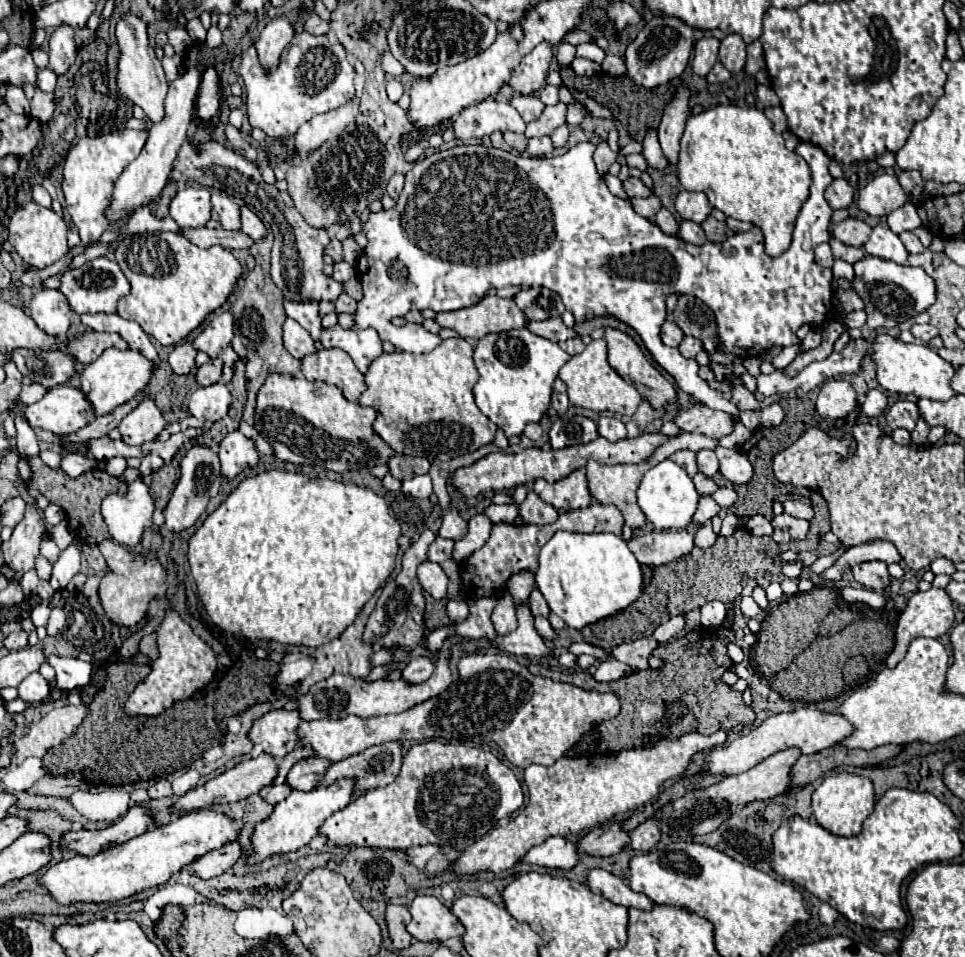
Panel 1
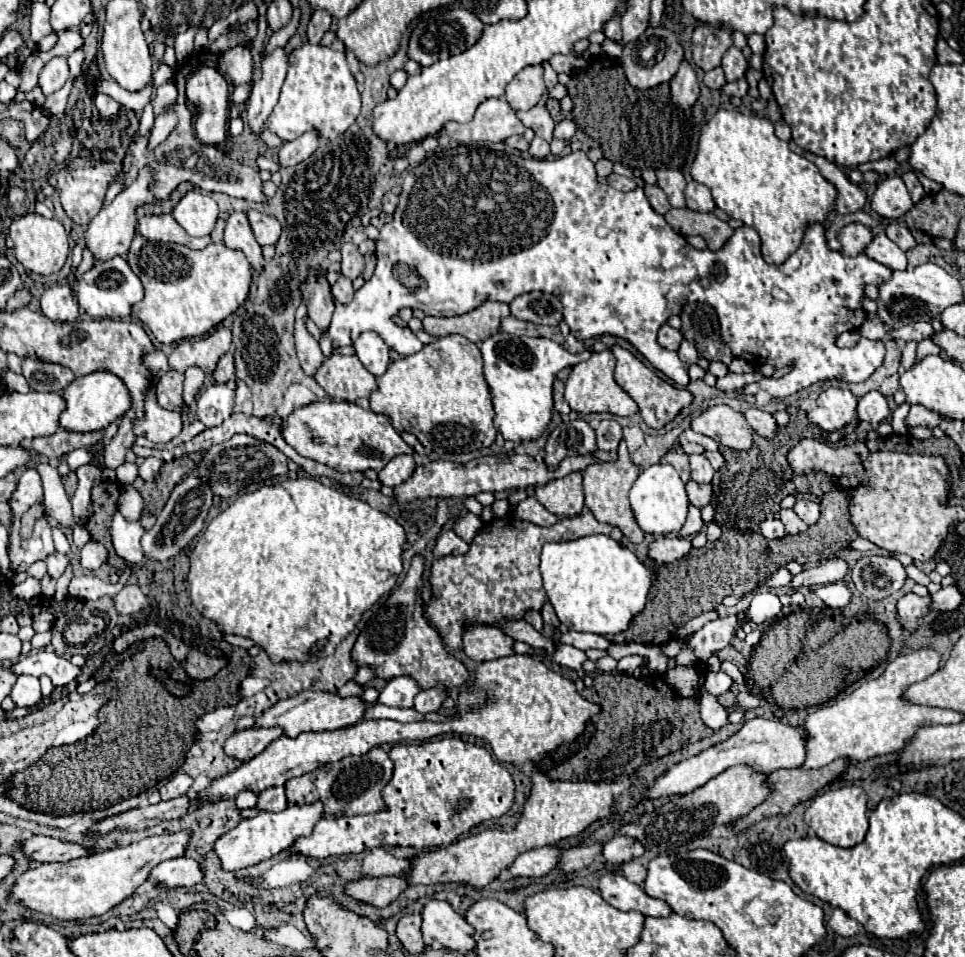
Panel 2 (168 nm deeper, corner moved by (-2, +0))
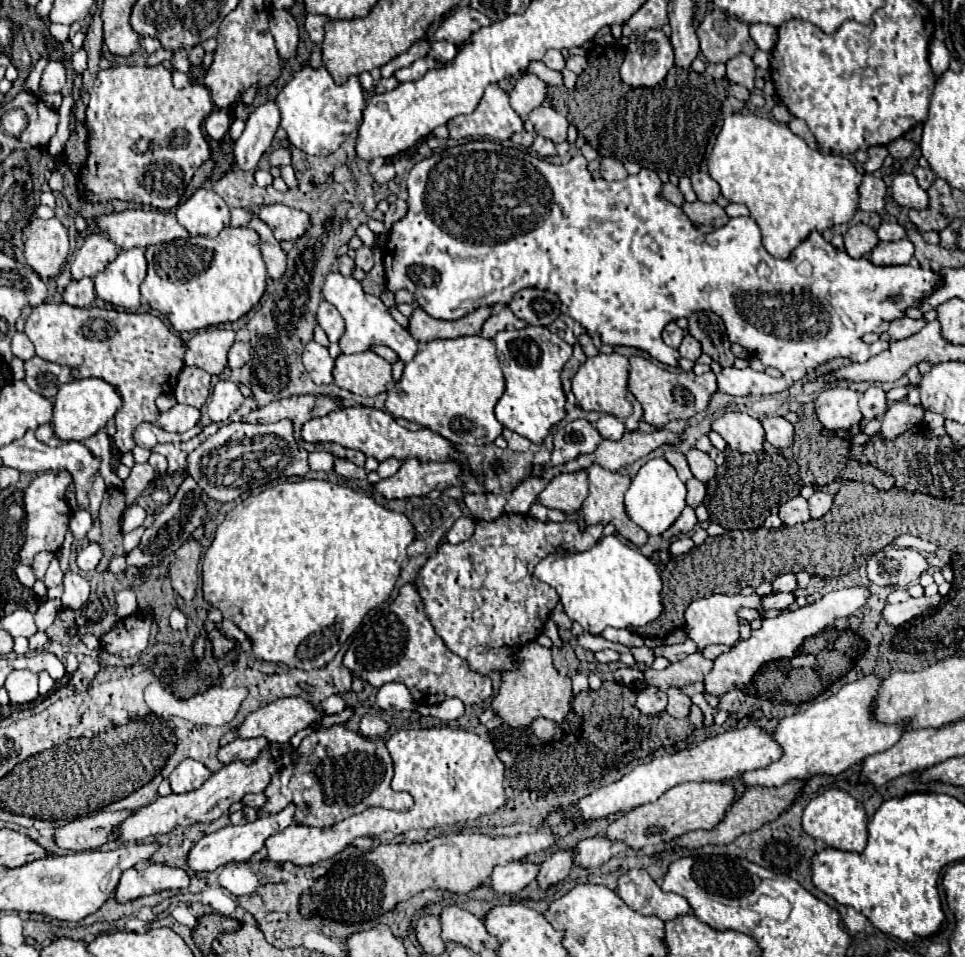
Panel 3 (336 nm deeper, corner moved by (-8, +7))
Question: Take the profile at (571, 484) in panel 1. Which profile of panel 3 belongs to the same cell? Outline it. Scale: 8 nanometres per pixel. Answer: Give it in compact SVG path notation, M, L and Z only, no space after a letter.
M578 470L558 474L556 478L552 478L548 486L540 492L538 502L542 502L546 508L556 508L562 510L564 514L572 514L582 508L586 494L588 494L588 476L584 470Z

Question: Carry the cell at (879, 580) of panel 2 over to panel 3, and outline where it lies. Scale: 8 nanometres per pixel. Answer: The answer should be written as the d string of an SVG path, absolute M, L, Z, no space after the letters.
M886 546L866 560L866 576L870 584L876 586L898 586L904 588L922 572L928 570L924 556L920 556L912 548L896 548Z

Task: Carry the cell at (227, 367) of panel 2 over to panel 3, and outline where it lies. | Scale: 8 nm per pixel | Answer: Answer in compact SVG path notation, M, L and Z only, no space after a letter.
M234 342L228 352L228 366L230 370L242 368L250 360L250 344L248 342Z

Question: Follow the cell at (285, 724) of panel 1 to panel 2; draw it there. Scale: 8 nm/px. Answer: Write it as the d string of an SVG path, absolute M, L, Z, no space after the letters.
M252 727L246 731L236 731L226 739L224 753L238 761L250 761L258 753L262 753L280 735L282 735L282 731L276 727L270 727L270 729L254 729Z

